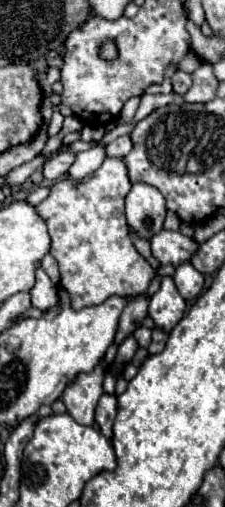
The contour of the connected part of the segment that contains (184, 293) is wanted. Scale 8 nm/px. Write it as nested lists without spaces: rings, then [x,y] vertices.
[[[180,264],[174,274],[174,282],[184,300],[196,298],[204,288],[204,278],[192,264]]]

